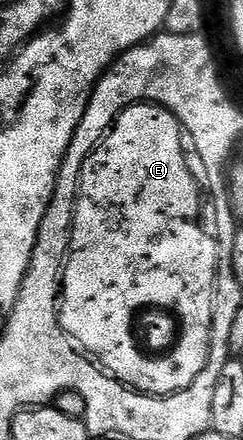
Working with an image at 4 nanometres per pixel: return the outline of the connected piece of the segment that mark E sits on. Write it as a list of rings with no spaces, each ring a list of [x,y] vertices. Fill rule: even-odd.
[[[144,103],[134,105],[131,113],[122,113],[110,133],[103,138],[85,159],[83,174],[79,180],[79,198],[75,201],[75,218],[71,228],[71,250],[67,252],[67,263],[63,267],[63,280],[61,282],[61,296],[57,302],[59,322],[64,333],[68,337],[79,337],[87,349],[95,349],[94,360],[106,372],[110,373],[116,381],[124,385],[131,381],[131,387],[135,395],[143,395],[147,399],[172,399],[179,394],[187,393],[191,386],[195,385],[199,377],[207,372],[207,366],[211,363],[211,354],[215,345],[215,301],[218,300],[219,276],[221,276],[221,255],[217,255],[217,207],[211,197],[211,189],[207,186],[205,167],[198,159],[189,158],[183,154],[185,149],[185,137],[181,132],[179,120],[168,109],[161,105]],[[139,305],[152,305],[157,311],[163,309],[172,313],[174,320],[183,329],[183,341],[179,341],[179,349],[171,353],[171,357],[163,357],[163,361],[147,361],[147,357],[139,357],[139,349],[135,349],[135,341],[131,341],[131,313],[139,309]]]

